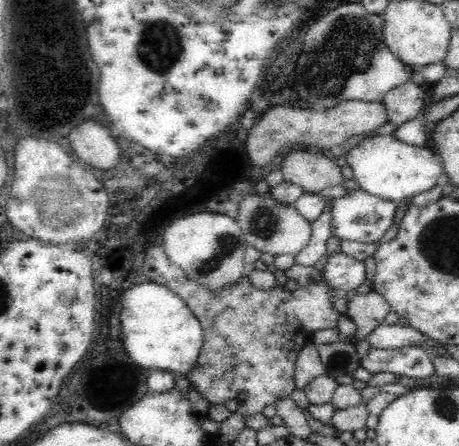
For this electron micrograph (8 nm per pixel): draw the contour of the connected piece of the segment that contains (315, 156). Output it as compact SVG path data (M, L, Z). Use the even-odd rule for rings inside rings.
M290 149L281 164L283 181L292 185L298 185L308 193L319 193L330 186L340 186L343 183L341 168L330 153L322 150L294 150Z

